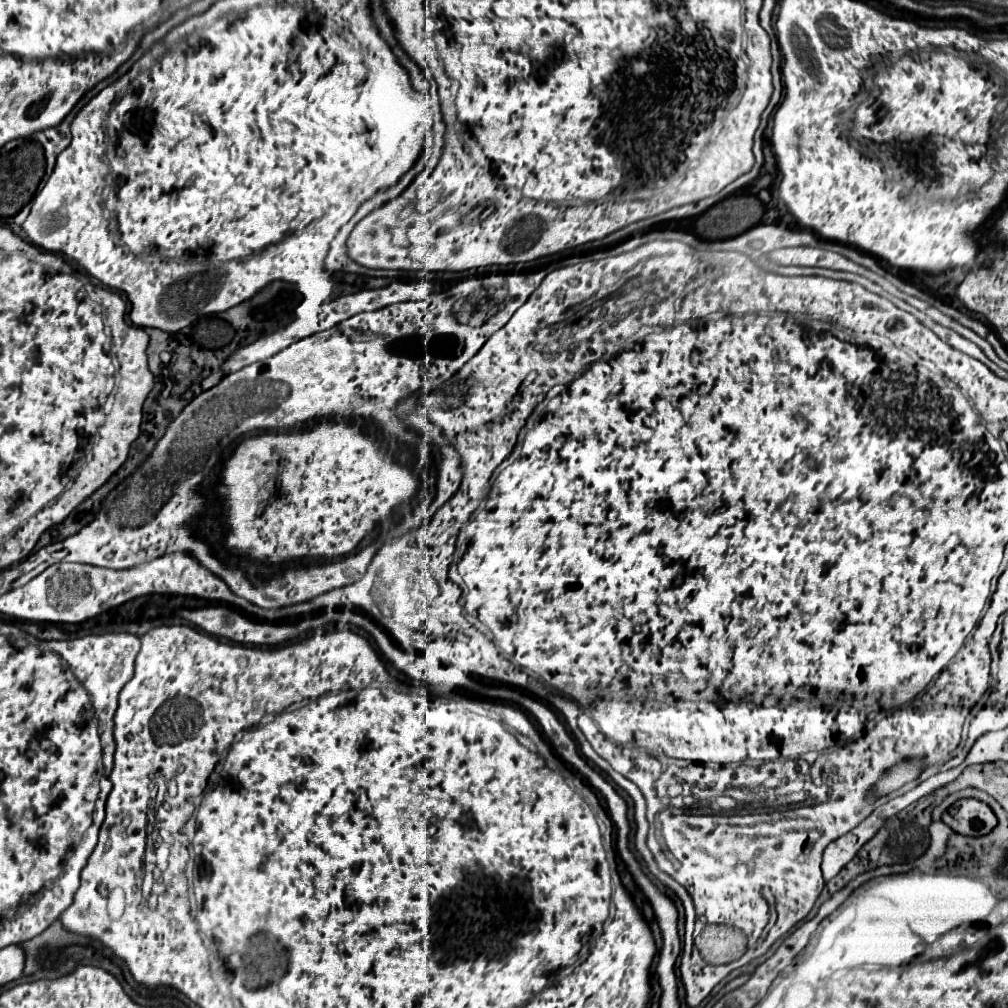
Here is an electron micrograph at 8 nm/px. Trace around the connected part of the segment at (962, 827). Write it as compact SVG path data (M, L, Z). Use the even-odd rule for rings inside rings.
M958 799L944 811L942 821L952 831L972 837L990 833L998 823L994 811L984 801L978 799Z

